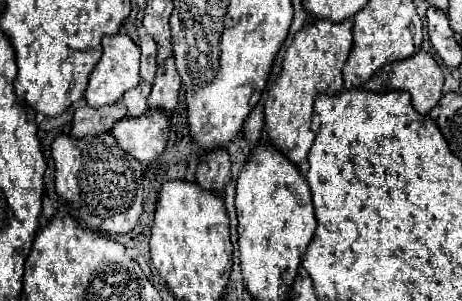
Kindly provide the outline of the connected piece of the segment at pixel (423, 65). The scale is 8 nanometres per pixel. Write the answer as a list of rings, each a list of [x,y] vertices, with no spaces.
[[[417,51],[417,55],[413,55],[413,57],[409,57],[409,59],[389,63],[389,65],[385,65],[383,69],[379,69],[363,87],[365,87],[367,91],[375,91],[375,93],[397,91],[397,89],[407,91],[407,93],[411,93],[415,111],[427,115],[427,113],[437,105],[437,101],[439,101],[441,95],[443,95],[443,93],[441,93],[441,89],[443,89],[443,69],[439,67],[439,63],[433,59],[431,53]]]

